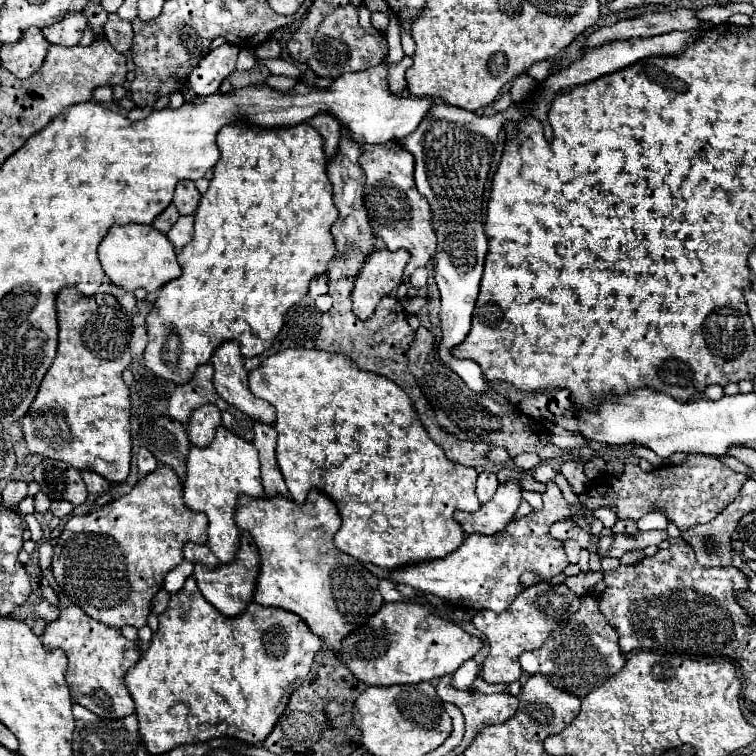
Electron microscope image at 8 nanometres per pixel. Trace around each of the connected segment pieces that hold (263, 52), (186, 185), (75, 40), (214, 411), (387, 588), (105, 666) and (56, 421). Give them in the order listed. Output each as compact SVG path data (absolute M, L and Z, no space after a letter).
M269 38L269 42L265 42L265 44L261 44L261 46L257 46L255 48L255 56L259 58L259 60L273 60L273 58L281 58L281 46L279 46L279 42L275 40L275 38Z
M181 180L175 188L175 198L173 198L173 204L179 208L179 214L185 216L185 214L193 214L197 204L199 204L199 190L195 188L195 182L193 180Z
M69 12L59 22L45 26L43 34L51 44L75 46L75 44L79 44L85 26L87 26L87 18L83 12Z
M203 404L195 408L187 422L189 440L195 446L207 446L213 440L215 426L221 424L221 412L215 404Z
M379 579L378 580L378 590L381 593L385 603L396 602L396 601L407 601L395 588L395 584L389 579Z
M63 606L59 618L49 622L43 636L47 648L61 648L67 654L67 684L73 702L89 708L101 718L125 718L135 712L135 702L125 686L127 670L139 660L141 650L135 642L127 640L119 628L105 626L77 606Z
M63 288L57 294L57 322L59 346L53 364L49 366L37 398L29 414L21 420L25 442L31 454L53 458L75 466L77 470L93 470L109 482L123 482L129 476L131 436L129 436L129 390L123 382L123 372L131 362L131 316L121 310L121 304L111 294L83 296L75 288Z

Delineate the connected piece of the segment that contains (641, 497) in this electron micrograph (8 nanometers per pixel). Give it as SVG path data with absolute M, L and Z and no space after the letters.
M689 454L687 462L679 466L667 464L651 472L643 472L637 464L627 464L623 476L601 474L591 482L587 492L589 500L585 500L585 508L595 510L601 506L615 504L619 520L639 520L651 510L653 504L657 504L667 512L669 520L673 520L679 530L689 530L697 524L711 522L729 502L733 502L745 480L747 474L737 474L713 456L703 454Z

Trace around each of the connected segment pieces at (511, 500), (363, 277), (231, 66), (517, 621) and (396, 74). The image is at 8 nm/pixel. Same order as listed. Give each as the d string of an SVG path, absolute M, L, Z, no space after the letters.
M517 480L501 482L493 498L477 512L455 512L455 520L461 524L465 534L481 532L481 534L495 534L501 532L503 526L513 520L515 510L521 502L521 484Z
M375 248L365 258L351 292L353 312L361 320L367 320L373 314L381 296L393 292L395 286L403 282L403 268L409 258L407 250L391 252L387 248Z
M225 43L211 50L189 74L187 86L197 96L209 96L219 90L219 84L236 68L240 48Z
M539 582L529 588L525 588L511 604L507 612L493 614L491 610L481 610L473 616L473 624L477 630L481 630L489 644L491 654L485 658L481 668L481 678L489 684L513 684L521 678L521 666L519 666L519 654L525 650L539 648L551 630L557 628L563 616L573 614L579 610L579 596L571 592L565 584L551 584L551 582Z
M403 58L397 66L391 66L389 72L389 88L397 94L401 94L405 90L405 70L411 66L413 58Z

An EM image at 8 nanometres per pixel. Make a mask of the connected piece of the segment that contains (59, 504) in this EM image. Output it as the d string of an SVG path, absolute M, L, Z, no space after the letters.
M53 500L53 504L51 504L51 512L53 512L57 518L69 516L71 510L73 510L73 504L69 504L69 502L65 502L65 500Z

